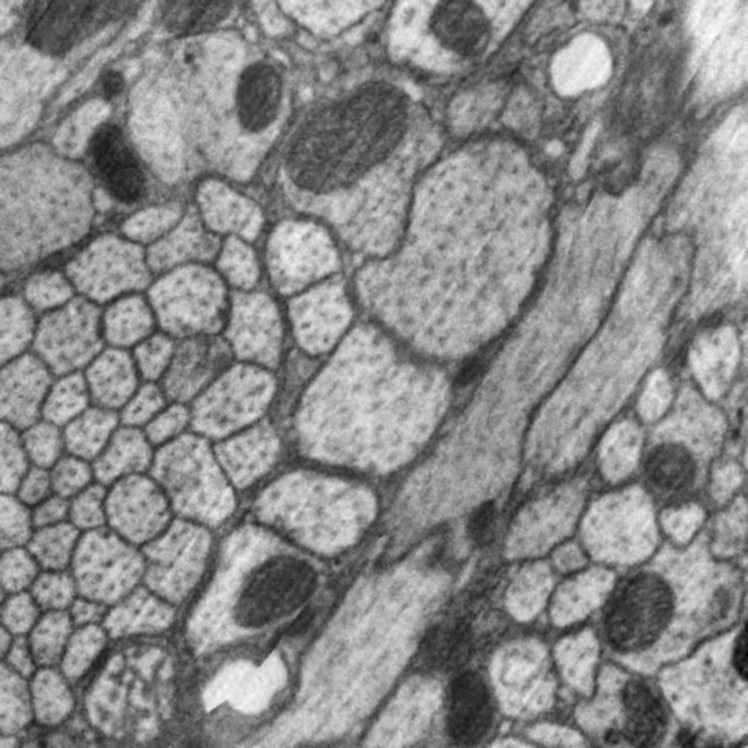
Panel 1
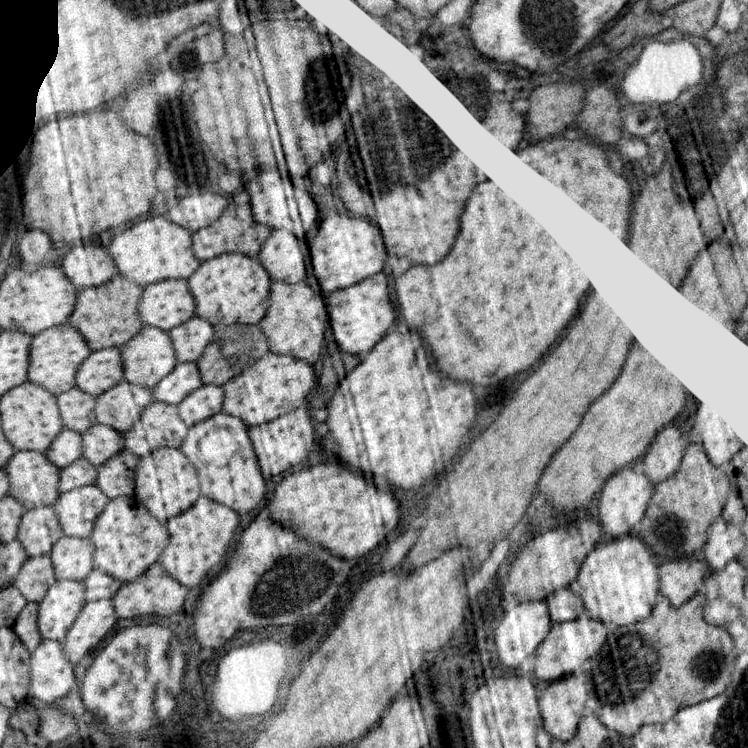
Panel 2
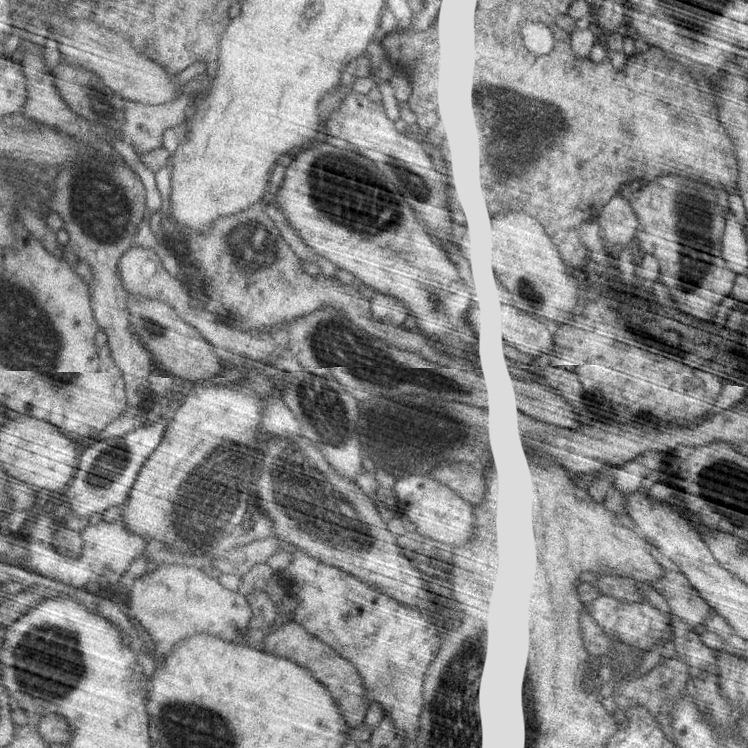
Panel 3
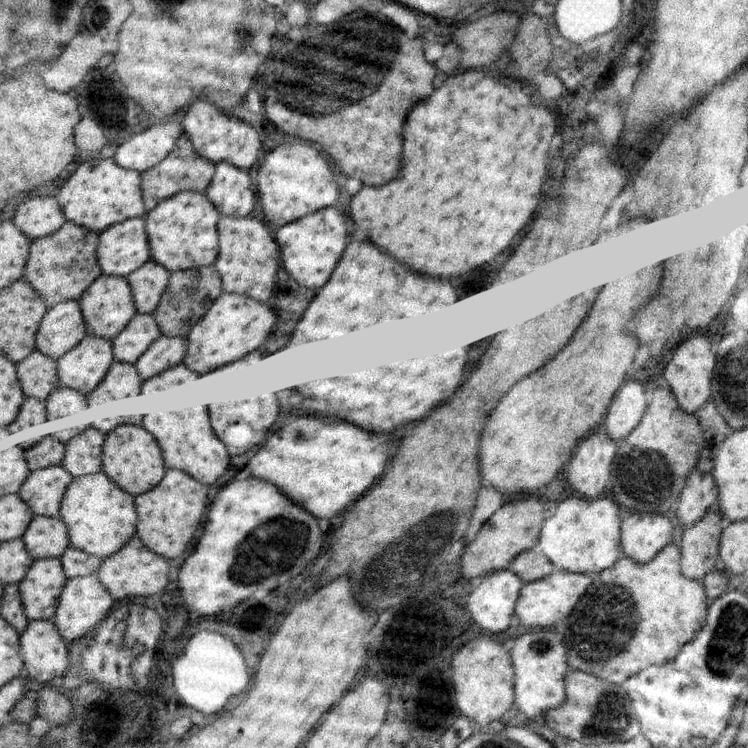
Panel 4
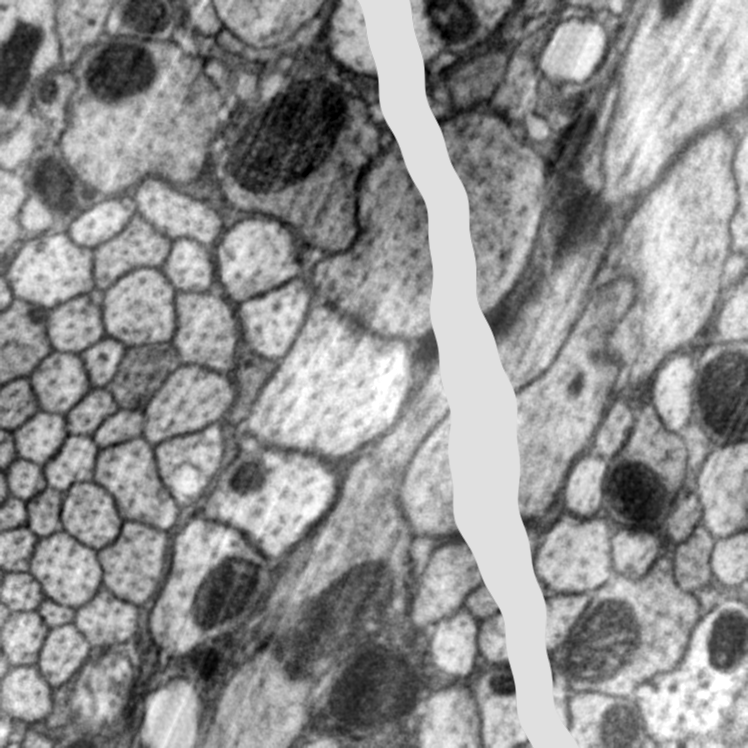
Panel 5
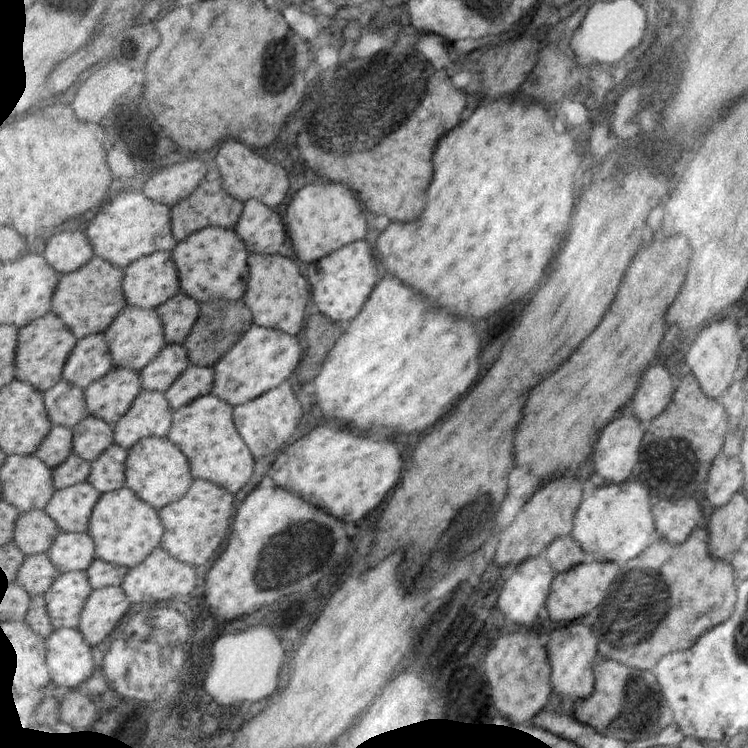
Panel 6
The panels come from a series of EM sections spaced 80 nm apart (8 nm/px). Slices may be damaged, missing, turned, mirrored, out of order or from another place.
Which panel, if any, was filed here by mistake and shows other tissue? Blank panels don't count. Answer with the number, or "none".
3

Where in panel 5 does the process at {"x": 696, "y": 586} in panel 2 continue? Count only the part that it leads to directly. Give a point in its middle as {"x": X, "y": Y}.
{"x": 635, "y": 551}

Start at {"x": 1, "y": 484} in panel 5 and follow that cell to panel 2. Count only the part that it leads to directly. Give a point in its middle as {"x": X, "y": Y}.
{"x": 69, "y": 449}

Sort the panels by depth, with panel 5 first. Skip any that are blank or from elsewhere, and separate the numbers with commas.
5, 4, 6, 1, 2

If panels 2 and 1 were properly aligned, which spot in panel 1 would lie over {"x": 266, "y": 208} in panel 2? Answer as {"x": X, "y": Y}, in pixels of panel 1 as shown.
{"x": 214, "y": 218}

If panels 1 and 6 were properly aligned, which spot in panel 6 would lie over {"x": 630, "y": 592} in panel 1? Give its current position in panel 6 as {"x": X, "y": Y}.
{"x": 631, "y": 583}

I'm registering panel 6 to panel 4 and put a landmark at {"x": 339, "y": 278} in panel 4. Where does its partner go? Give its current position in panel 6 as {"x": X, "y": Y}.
{"x": 372, "y": 311}

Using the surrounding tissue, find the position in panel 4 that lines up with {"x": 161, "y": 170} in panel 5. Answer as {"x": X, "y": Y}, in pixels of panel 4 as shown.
{"x": 208, "y": 89}

